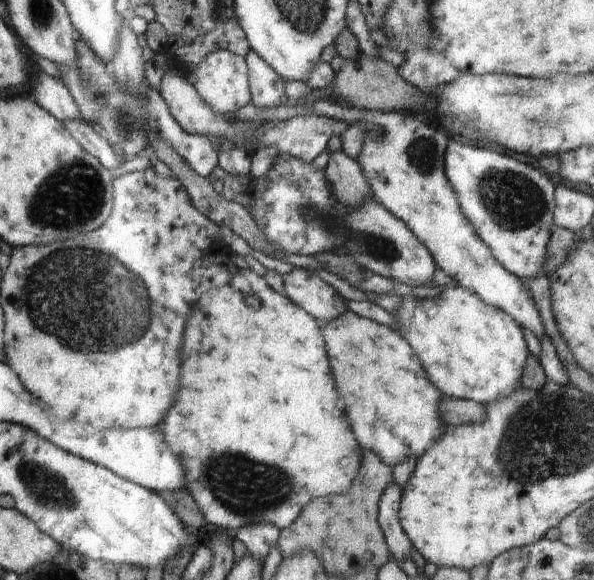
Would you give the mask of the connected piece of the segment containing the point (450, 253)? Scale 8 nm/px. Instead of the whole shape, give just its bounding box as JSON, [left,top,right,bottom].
[222,99,546,337]

